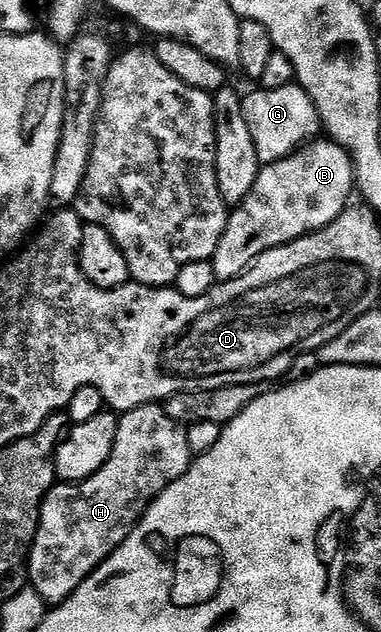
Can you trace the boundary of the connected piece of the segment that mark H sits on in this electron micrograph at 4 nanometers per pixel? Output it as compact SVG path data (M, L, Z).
M162 403L137 406L119 416L117 438L113 442L113 454L88 480L59 482L50 488L43 505L39 507L39 525L35 540L31 544L31 557L27 559L27 575L30 587L41 594L48 605L58 606L72 596L129 538L131 531L139 525L139 519L147 507L177 478L191 469L193 457L189 450L187 429L173 418L169 418Z

